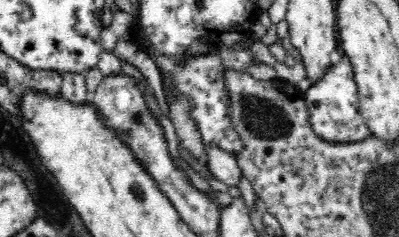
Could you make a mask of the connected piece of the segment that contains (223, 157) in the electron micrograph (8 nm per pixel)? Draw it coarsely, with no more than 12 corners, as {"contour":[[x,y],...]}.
{"contour":[[207,145],[209,169],[217,180],[236,187],[243,178],[237,158]]}

